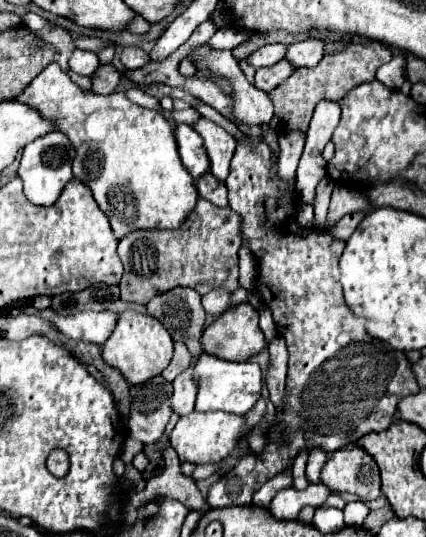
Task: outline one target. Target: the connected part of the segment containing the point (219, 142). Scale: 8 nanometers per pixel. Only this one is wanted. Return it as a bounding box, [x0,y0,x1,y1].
[192,118,236,182]

